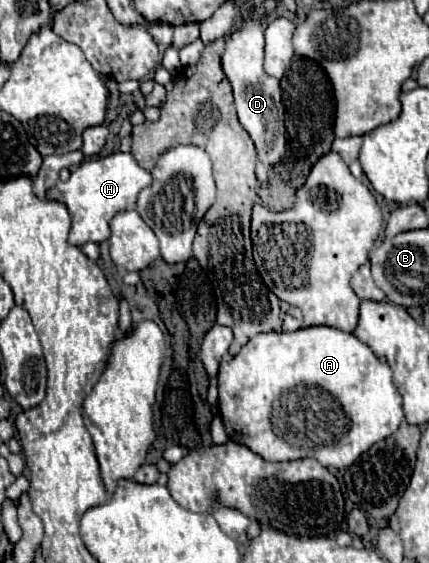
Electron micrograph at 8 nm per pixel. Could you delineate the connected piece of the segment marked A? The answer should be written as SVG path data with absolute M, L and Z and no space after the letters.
M309 326L295 332L263 332L251 338L233 360L221 362L219 410L229 438L245 444L261 458L283 462L313 456L325 468L337 470L349 468L363 452L391 436L405 420L401 394L393 382L389 364L381 362L355 334L331 326Z

